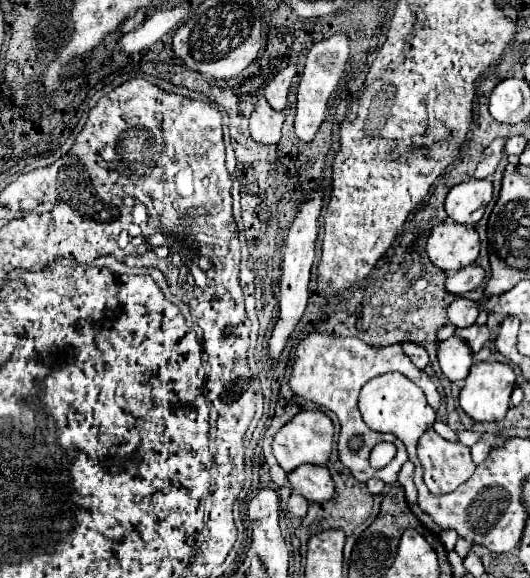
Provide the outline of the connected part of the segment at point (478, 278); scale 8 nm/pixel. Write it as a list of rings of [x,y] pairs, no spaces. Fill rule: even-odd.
[[[471,264],[471,268],[463,268],[463,272],[451,274],[451,276],[445,280],[445,290],[447,290],[449,294],[461,296],[461,294],[465,294],[465,292],[475,290],[475,288],[483,282],[483,278],[485,278],[483,268]]]

